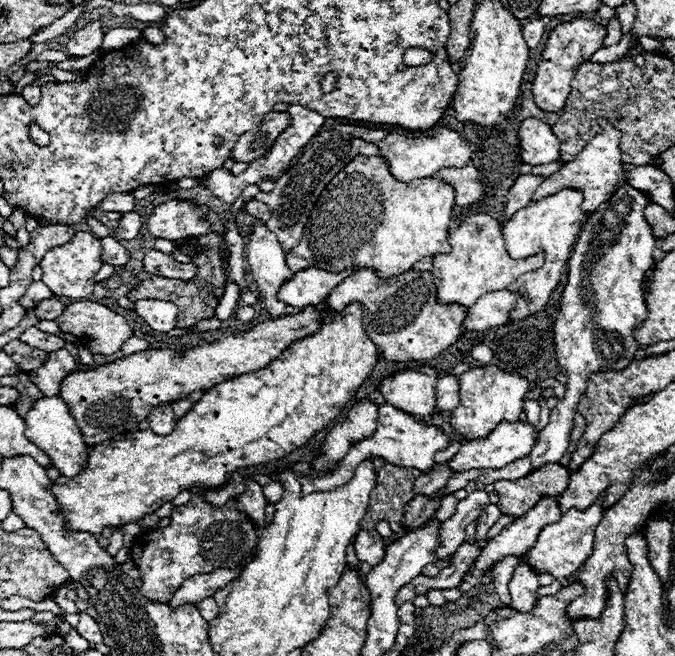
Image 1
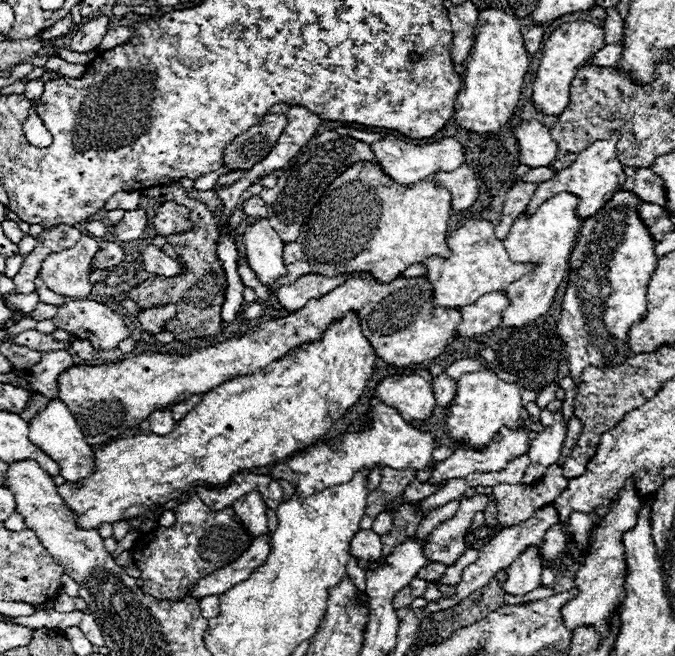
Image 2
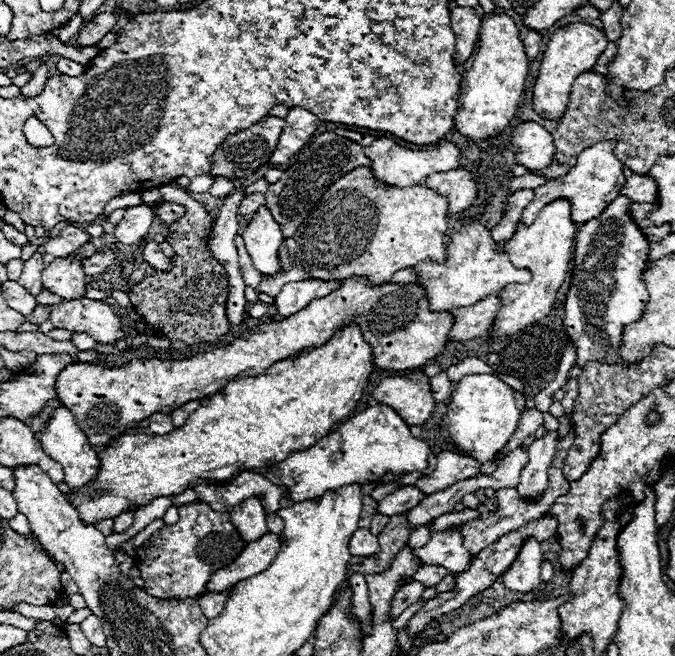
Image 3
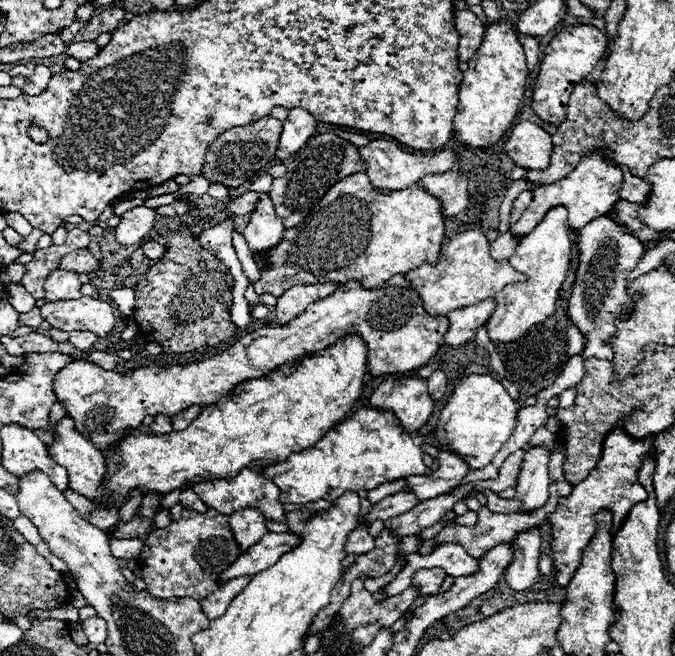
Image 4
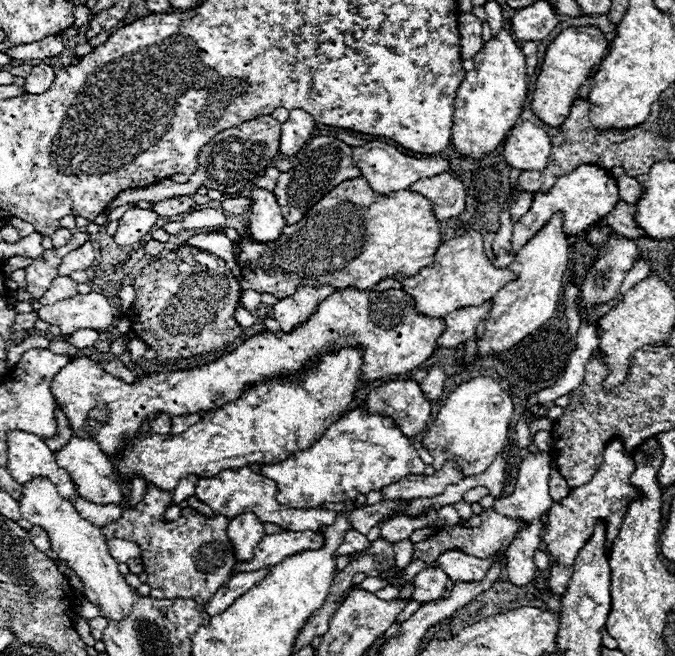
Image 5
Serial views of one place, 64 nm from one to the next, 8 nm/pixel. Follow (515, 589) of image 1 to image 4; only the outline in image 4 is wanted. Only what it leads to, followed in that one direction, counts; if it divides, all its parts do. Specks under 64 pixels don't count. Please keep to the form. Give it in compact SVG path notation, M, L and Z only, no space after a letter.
M538 526L528 532L520 532L520 536L516 536L514 560L504 574L504 580L512 590L528 590L540 580L540 572L538 572L540 544L542 544L542 536Z

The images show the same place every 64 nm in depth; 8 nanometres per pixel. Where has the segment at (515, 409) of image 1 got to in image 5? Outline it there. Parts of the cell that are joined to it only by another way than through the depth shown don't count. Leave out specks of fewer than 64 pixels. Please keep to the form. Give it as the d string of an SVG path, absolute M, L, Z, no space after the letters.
M478 376L460 384L448 396L424 437L424 444L430 452L434 452L434 468L440 468L446 458L450 458L458 464L464 476L484 472L484 468L488 468L496 454L506 446L512 416L514 402L510 398L510 392L502 390L502 386L492 378Z

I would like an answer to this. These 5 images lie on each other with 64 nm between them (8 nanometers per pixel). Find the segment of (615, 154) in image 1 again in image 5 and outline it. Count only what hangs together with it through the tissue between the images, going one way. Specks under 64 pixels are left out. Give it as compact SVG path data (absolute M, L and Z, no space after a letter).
M580 164L572 174L562 176L556 180L552 190L548 192L536 192L532 208L518 220L512 228L512 252L516 254L552 216L552 212L564 212L564 232L568 236L584 232L590 224L604 218L610 210L614 210L618 196L618 182L614 176L610 176L608 170L596 166L596 164Z

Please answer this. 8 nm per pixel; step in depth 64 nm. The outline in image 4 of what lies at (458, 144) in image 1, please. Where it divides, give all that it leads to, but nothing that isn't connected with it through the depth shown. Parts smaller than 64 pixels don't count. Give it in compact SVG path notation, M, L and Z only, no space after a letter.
M372 140L368 146L360 148L360 156L364 156L364 162L368 164L366 174L368 174L370 182L376 188L382 188L382 190L404 190L404 188L416 184L420 178L424 178L428 174L442 174L442 172L452 170L452 164L456 160L456 154L448 148L438 150L432 156L408 154L408 152L400 150L396 144L392 144L388 140Z

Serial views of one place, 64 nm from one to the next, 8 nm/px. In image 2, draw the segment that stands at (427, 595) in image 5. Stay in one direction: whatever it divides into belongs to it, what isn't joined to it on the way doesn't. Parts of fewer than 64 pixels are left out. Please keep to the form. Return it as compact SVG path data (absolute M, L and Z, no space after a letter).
M436 562L436 564L424 566L424 568L418 572L418 576L424 578L424 580L436 580L436 578L440 578L444 572L446 572L446 566L442 566L440 562Z

